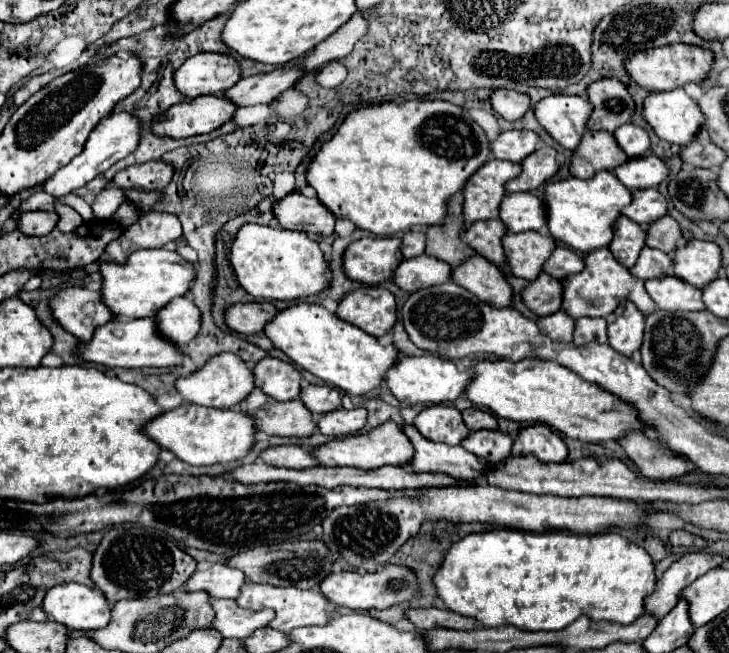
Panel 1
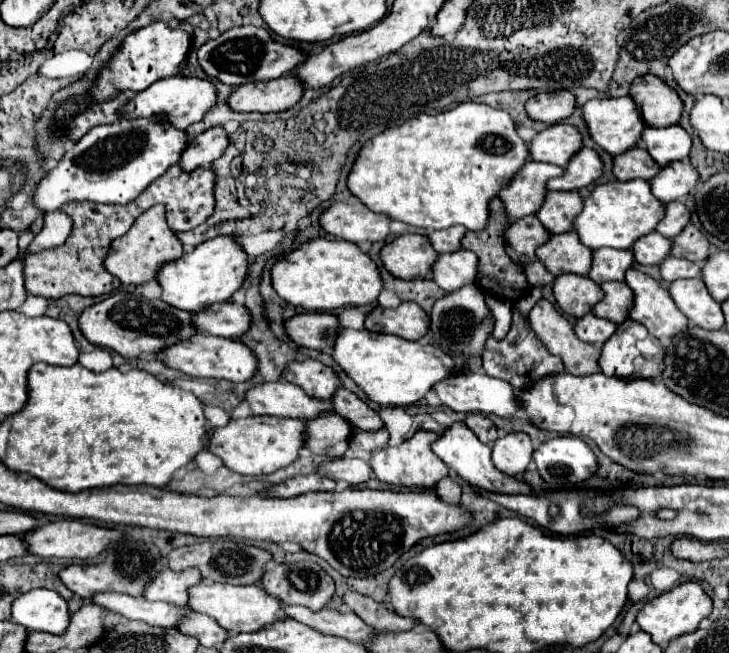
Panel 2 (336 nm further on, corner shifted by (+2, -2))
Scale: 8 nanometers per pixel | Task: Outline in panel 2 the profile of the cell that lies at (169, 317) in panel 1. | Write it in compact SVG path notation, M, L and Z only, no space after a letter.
M224 302L218 306L210 306L204 312L194 316L194 326L200 332L208 332L224 338L242 338L252 322L252 314L244 304Z

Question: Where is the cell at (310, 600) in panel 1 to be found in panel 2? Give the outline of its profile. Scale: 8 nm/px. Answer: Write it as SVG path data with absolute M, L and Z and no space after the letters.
M194 584L188 588L188 606L194 612L202 612L212 616L224 630L238 634L238 632L252 632L260 630L262 626L276 622L280 602L276 598L270 598L270 594L262 592L260 586L250 584L250 586L234 586L234 584Z

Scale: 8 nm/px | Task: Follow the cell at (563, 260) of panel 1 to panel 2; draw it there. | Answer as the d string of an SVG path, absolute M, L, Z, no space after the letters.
M598 248L594 250L594 262L588 278L602 284L606 280L624 280L626 270L634 264L634 254L630 250L616 250L616 248Z

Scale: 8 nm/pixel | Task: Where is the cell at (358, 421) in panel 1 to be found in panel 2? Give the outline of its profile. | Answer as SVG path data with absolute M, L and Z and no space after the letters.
M382 428L382 430L376 430L376 432L360 432L356 430L350 438L350 450L366 450L366 452L372 452L372 450L378 450L378 448L384 448L388 444L390 436L388 436L388 430Z

